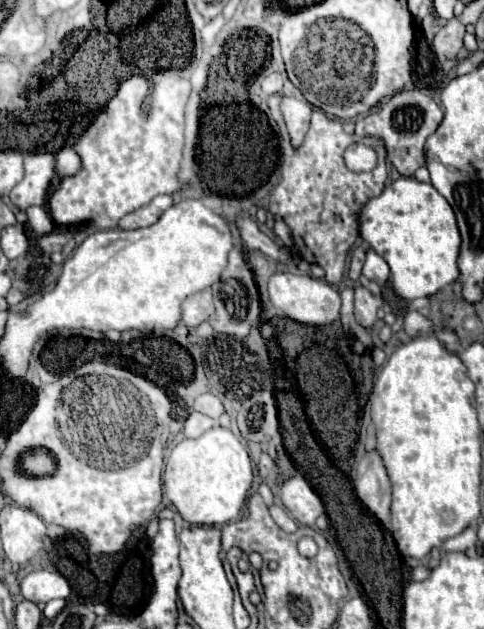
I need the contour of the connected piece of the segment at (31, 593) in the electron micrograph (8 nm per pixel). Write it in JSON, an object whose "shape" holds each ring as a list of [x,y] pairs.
{"shape":[[[40,569],[34,573],[28,573],[22,579],[22,595],[34,603],[48,603],[50,599],[62,597],[66,599],[70,595],[68,581],[56,571],[56,569]]]}

